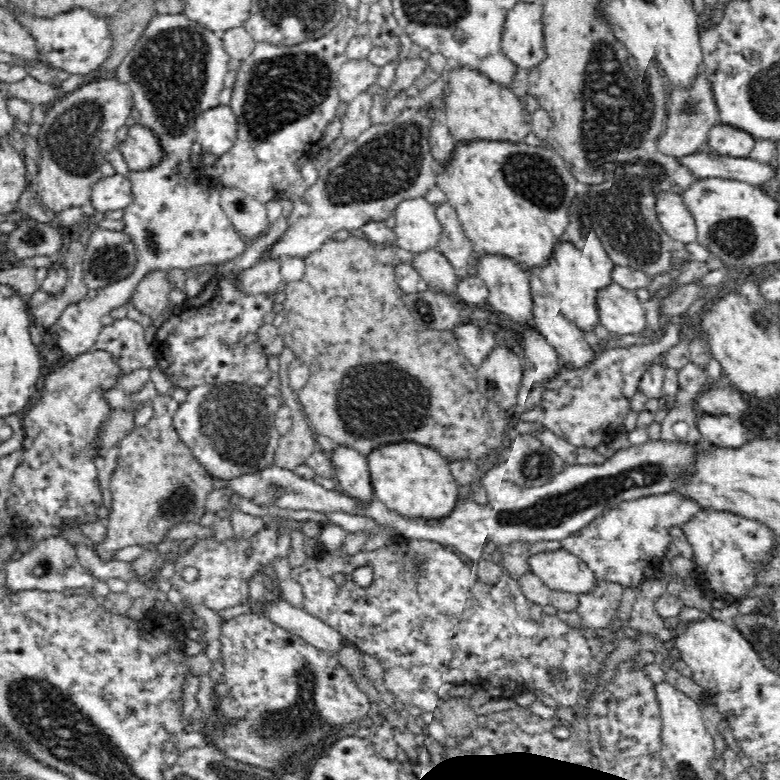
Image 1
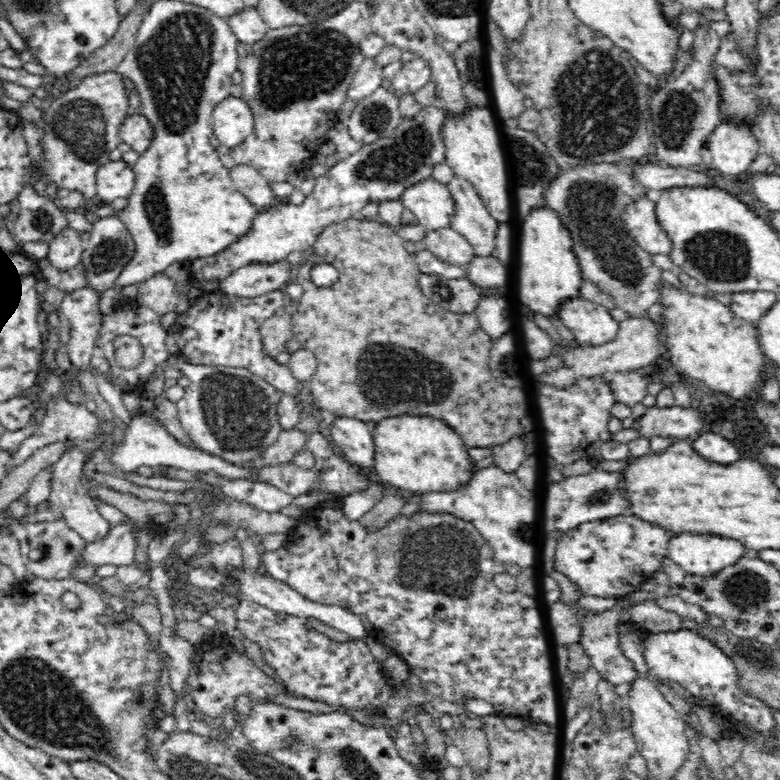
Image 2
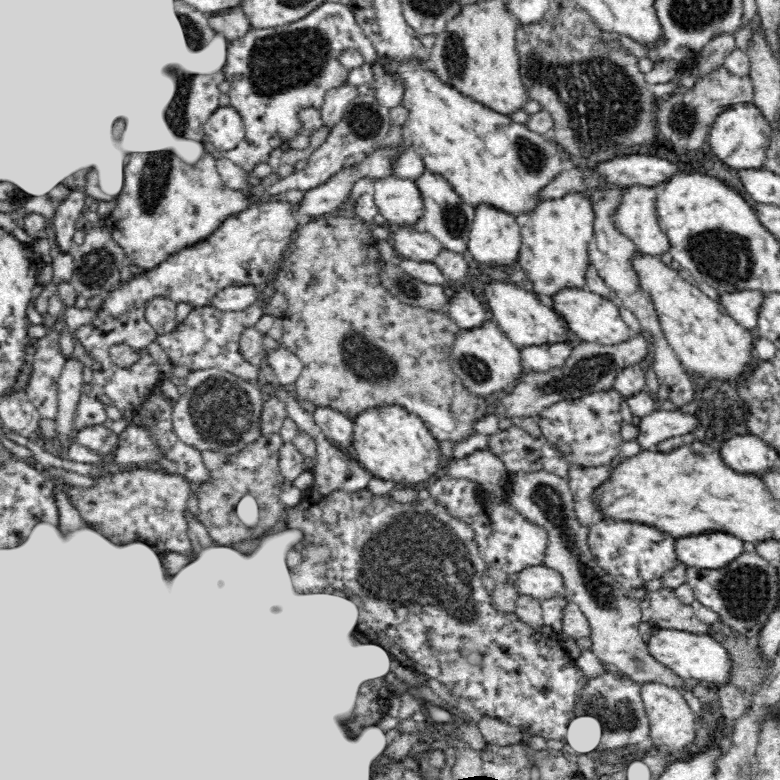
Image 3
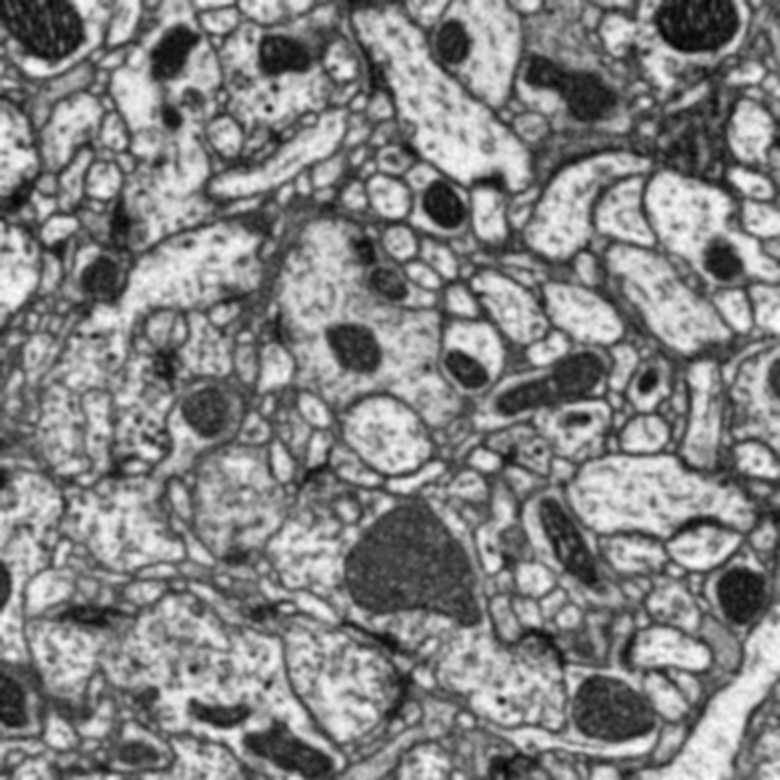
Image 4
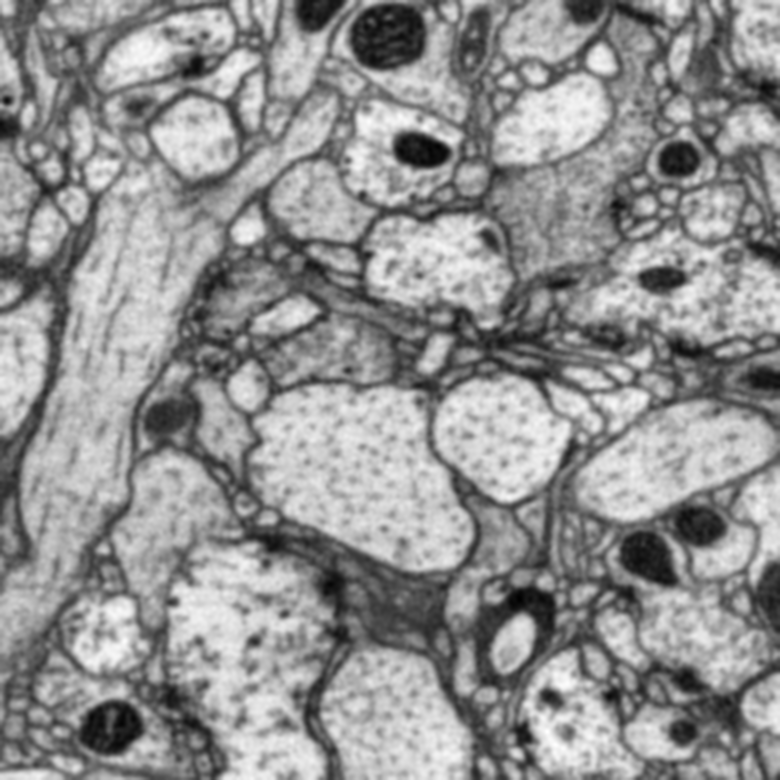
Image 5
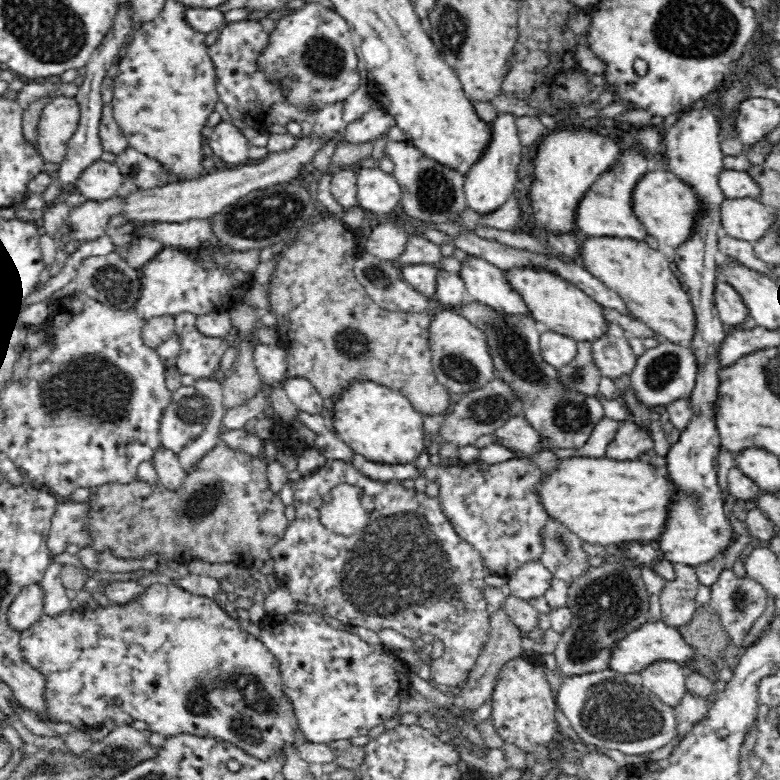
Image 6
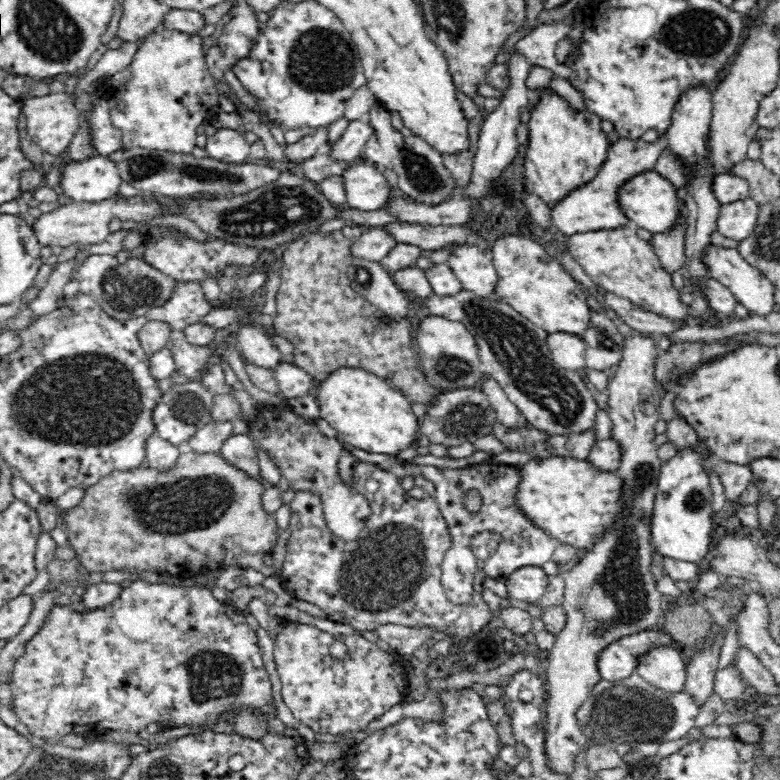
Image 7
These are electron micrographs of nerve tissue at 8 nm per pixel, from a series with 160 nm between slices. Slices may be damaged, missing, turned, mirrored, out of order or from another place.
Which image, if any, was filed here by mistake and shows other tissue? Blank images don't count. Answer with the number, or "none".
5

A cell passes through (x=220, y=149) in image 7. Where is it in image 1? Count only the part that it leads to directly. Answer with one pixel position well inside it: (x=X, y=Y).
(x=217, y=129)

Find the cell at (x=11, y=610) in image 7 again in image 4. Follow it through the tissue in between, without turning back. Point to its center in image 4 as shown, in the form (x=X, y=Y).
(x=53, y=586)

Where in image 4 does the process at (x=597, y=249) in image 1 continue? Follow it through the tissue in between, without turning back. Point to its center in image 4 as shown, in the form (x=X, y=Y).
(x=562, y=225)

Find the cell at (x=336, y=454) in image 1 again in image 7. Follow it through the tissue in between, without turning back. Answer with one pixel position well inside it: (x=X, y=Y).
(x=295, y=383)

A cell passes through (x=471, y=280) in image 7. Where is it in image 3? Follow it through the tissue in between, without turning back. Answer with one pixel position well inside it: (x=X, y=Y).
(x=517, y=311)

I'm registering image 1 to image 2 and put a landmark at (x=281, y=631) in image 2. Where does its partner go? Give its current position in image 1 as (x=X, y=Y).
(x=271, y=646)

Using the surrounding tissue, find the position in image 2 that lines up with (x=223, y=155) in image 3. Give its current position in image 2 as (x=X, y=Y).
(x=232, y=154)

